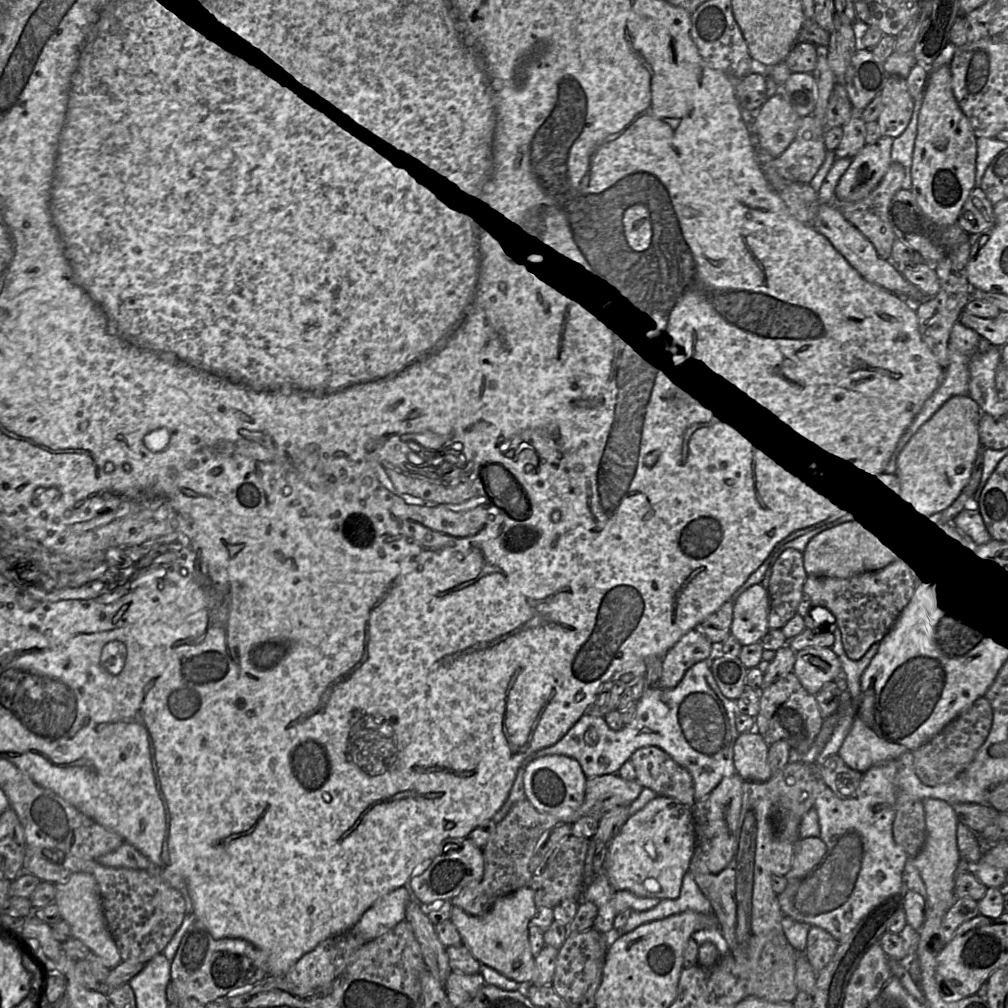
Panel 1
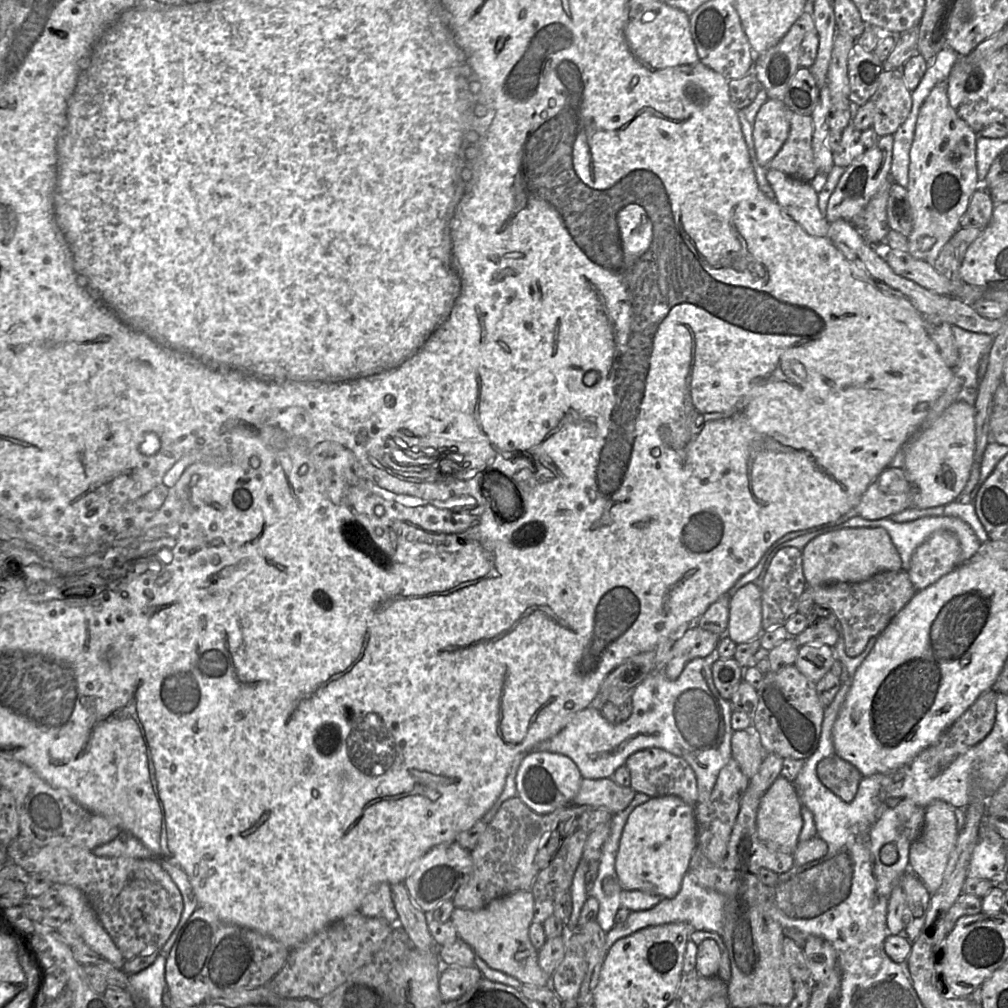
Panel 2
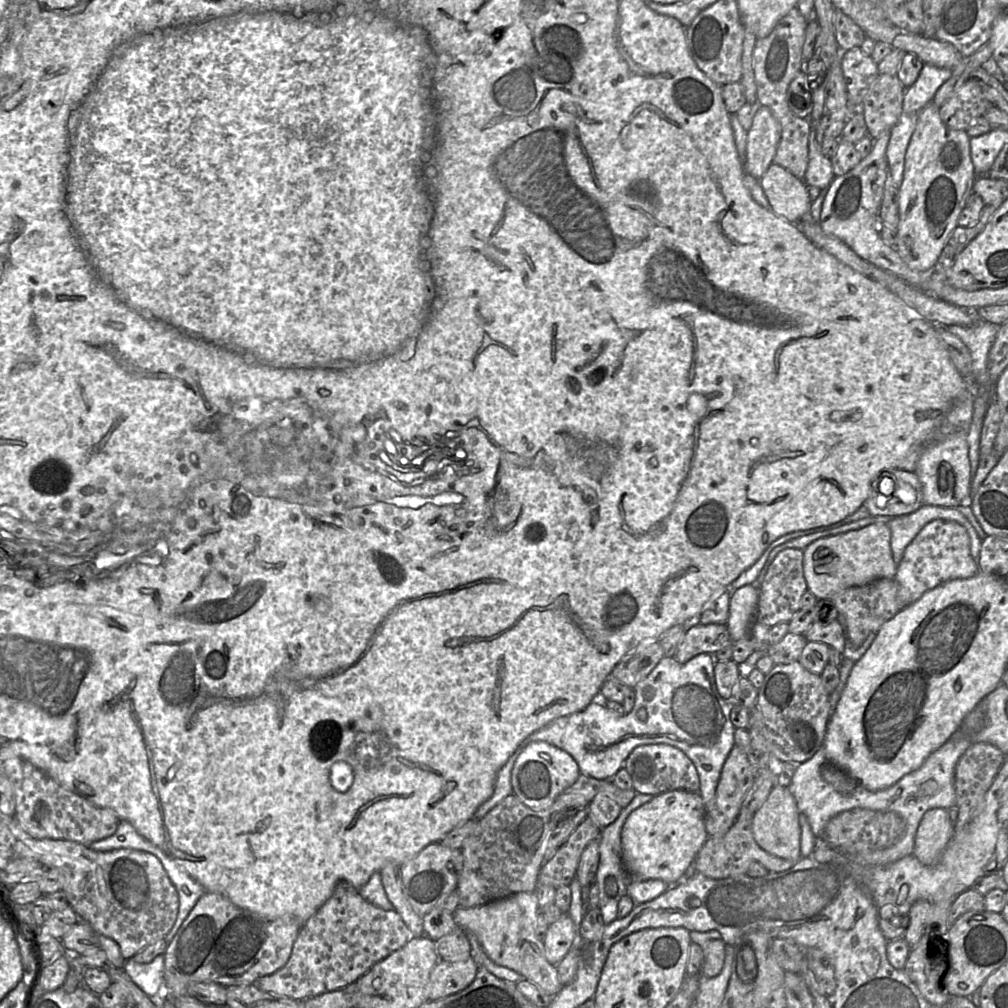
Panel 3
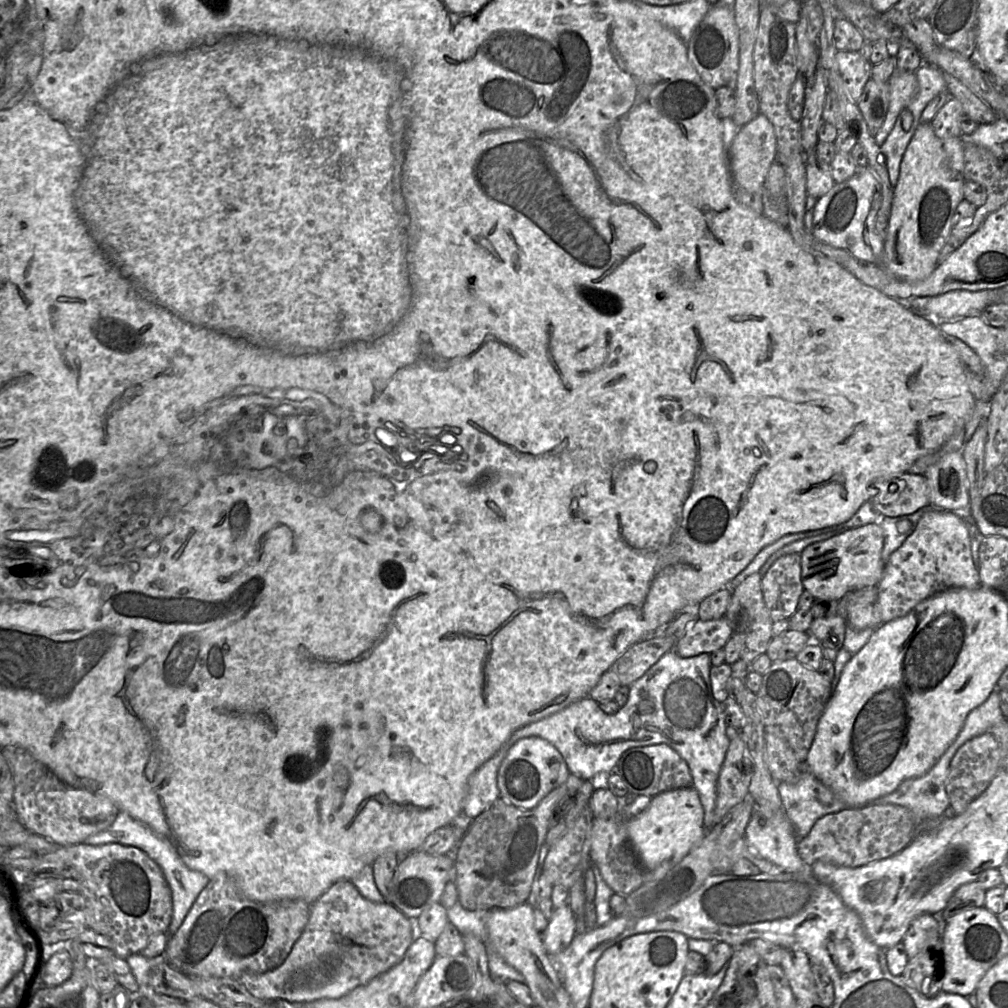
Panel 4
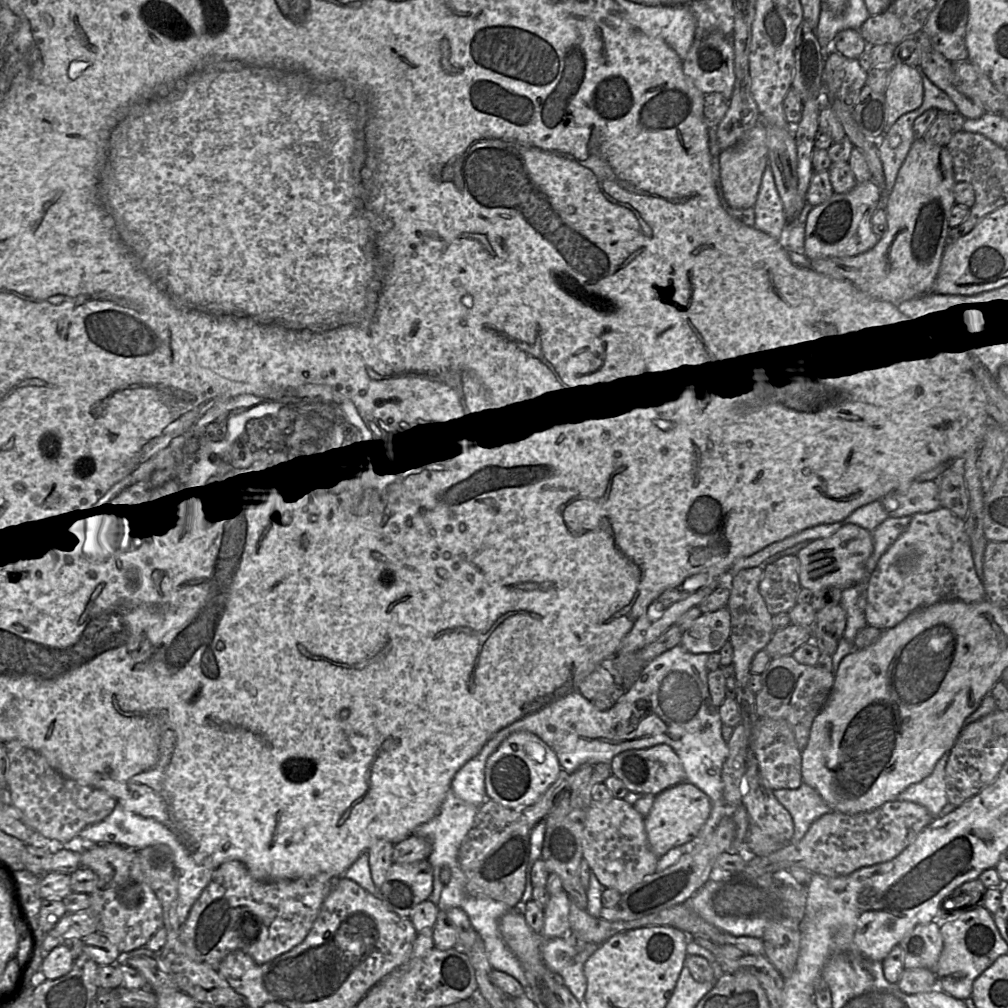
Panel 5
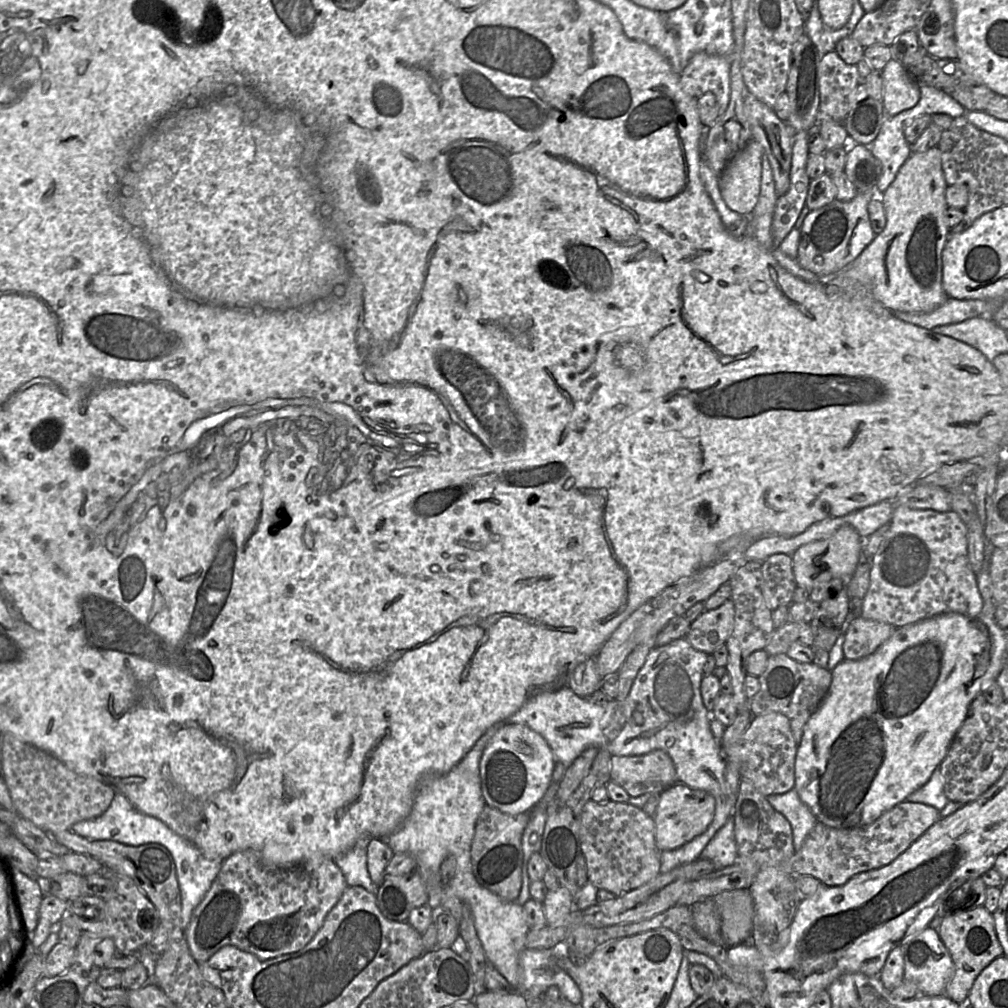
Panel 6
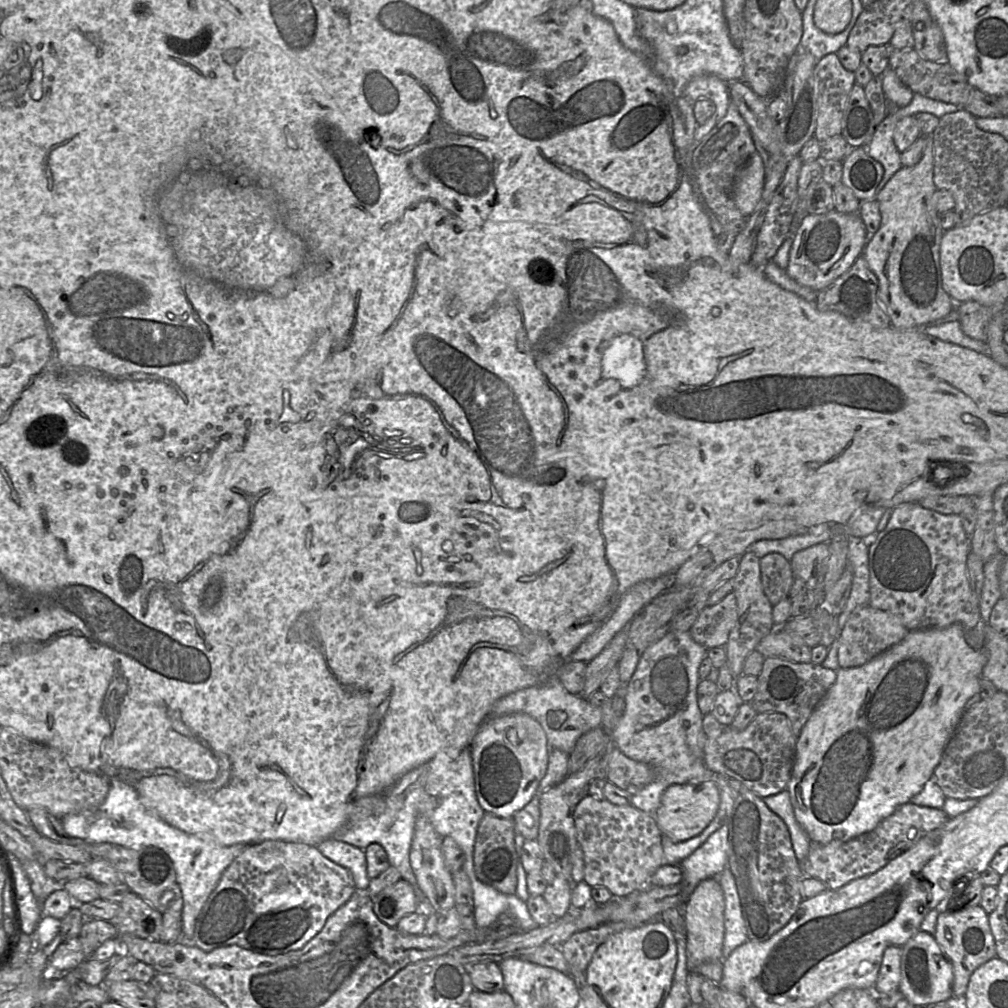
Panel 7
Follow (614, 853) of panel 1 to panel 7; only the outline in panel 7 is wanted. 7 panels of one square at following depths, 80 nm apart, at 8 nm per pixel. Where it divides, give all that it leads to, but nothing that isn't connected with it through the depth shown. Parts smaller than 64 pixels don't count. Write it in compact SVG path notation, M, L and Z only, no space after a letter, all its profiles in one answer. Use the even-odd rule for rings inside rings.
M712 781L673 784L662 794L655 821L661 834L675 842L690 840L699 835L714 819L720 805L717 785Z

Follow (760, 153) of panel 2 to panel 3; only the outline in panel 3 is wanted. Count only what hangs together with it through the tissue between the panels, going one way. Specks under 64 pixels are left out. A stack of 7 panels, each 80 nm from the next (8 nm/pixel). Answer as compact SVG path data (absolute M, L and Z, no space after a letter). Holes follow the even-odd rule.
M761 106L748 130L744 172L761 180L773 161L781 139L782 128L770 109Z

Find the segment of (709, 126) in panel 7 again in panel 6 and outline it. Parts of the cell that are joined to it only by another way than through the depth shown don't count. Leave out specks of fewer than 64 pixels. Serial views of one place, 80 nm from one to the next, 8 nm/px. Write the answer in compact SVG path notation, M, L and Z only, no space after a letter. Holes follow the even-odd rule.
M696 53L683 68L680 81L683 91L693 98L713 93L719 106L719 116L726 112L731 93L729 57Z

